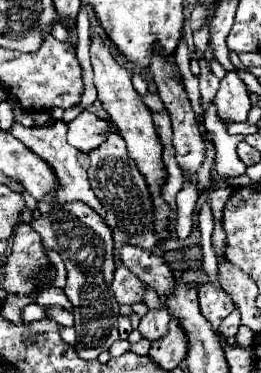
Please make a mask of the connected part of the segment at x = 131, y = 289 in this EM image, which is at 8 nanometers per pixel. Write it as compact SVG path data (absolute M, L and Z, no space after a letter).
M124 264L118 266L116 274L114 274L114 282L112 282L112 290L114 290L114 296L120 304L126 304L126 306L132 306L136 302L144 302L144 292L146 292L146 284L136 276L132 274Z

